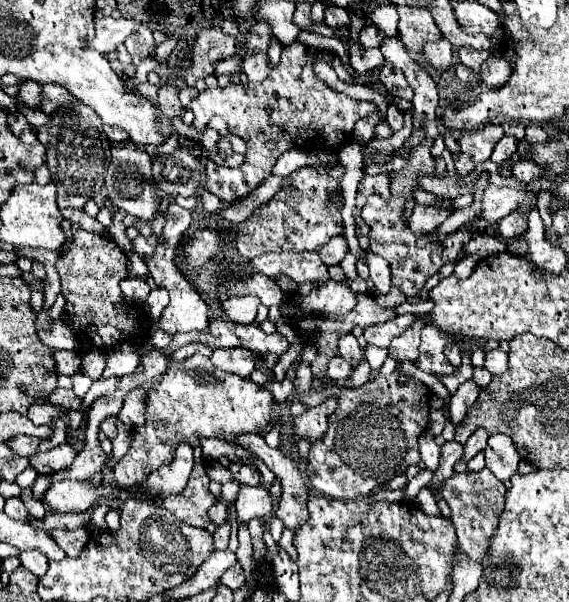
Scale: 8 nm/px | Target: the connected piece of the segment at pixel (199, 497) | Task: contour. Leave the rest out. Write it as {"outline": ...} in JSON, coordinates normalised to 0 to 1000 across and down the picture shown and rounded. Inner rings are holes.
{"outline":[[[350,772],[350,779],[336,782],[332,802],[329,802],[322,822],[304,822],[293,829],[265,829],[265,836],[286,839],[322,869],[332,869],[343,875],[360,875],[371,865],[364,849],[367,849],[367,842],[374,842],[381,836],[381,829],[371,822],[367,792],[364,792],[360,779]]]}

